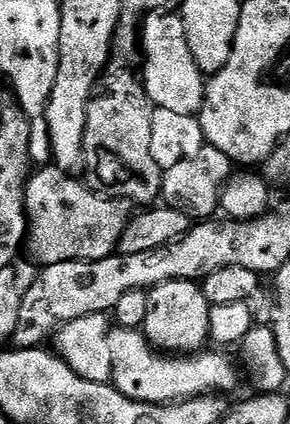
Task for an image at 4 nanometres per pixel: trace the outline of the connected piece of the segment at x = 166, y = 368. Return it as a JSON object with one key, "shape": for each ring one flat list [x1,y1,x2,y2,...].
{"shape":[[110,327,105,351,113,387,119,390,119,394,127,394,127,398,139,402,172,404,188,400,190,396,204,396,214,390,229,394,237,384,237,376,239,380,238,369,233,369,223,357,208,350,196,354,166,354,154,348,145,333,136,328]]}

